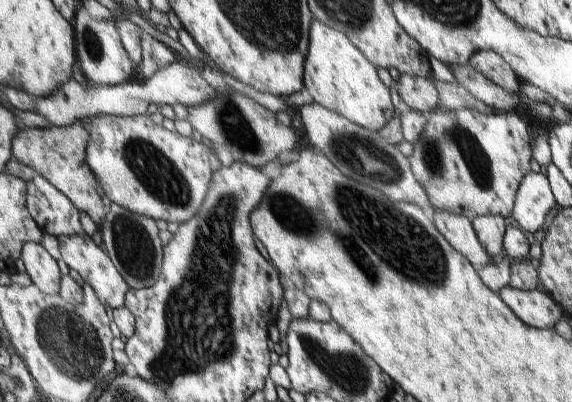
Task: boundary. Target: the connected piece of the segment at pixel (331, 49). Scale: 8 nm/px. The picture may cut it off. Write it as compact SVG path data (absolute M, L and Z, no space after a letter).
M318 19L310 25L310 55L304 63L304 81L314 103L346 117L362 129L378 133L384 123L392 121L390 93L378 79L374 65L342 31Z

